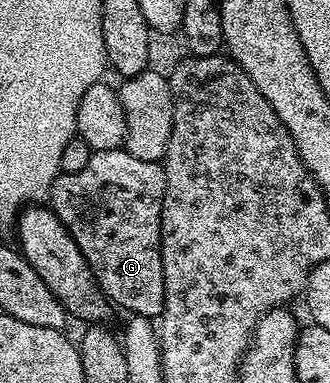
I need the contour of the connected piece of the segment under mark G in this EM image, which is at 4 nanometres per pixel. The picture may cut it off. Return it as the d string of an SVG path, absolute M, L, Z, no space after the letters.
M124 148L93 152L83 171L60 172L49 188L48 204L63 227L67 227L71 239L75 239L79 251L83 251L83 259L87 259L98 287L114 306L122 305L129 315L157 319L163 311L165 288L161 258L161 208L164 194L164 164L135 159L135 155L125 152Z

